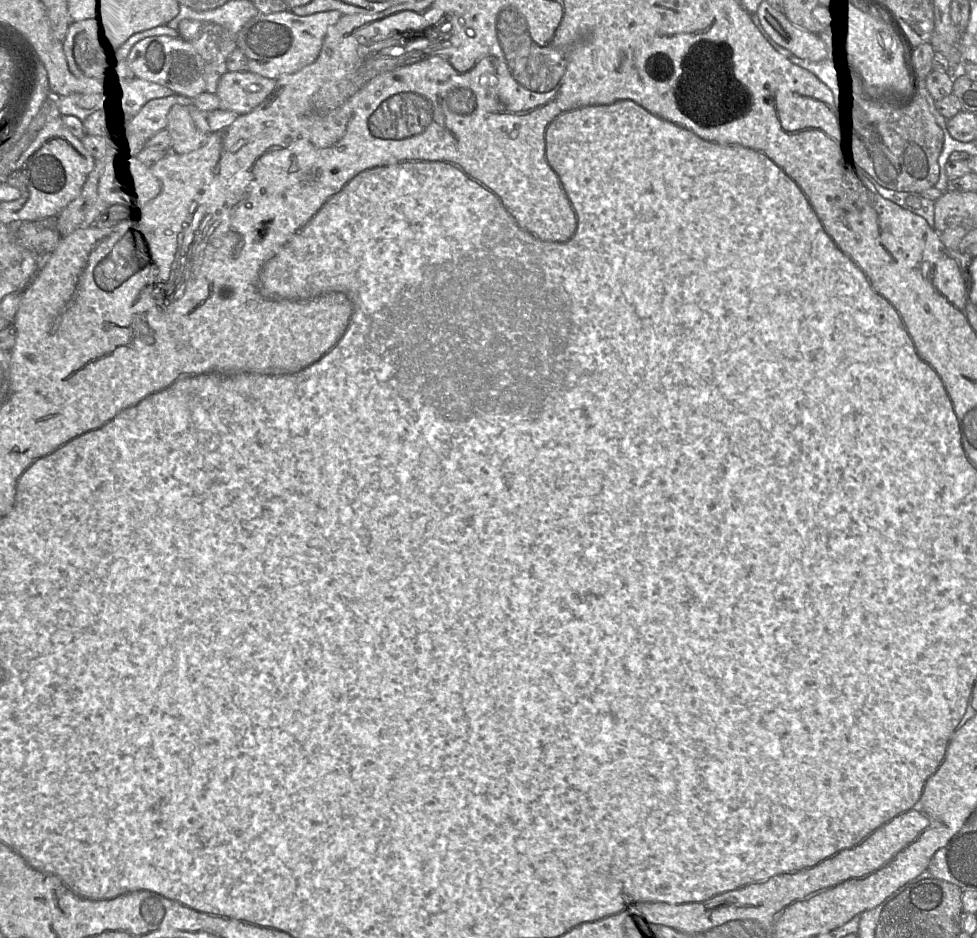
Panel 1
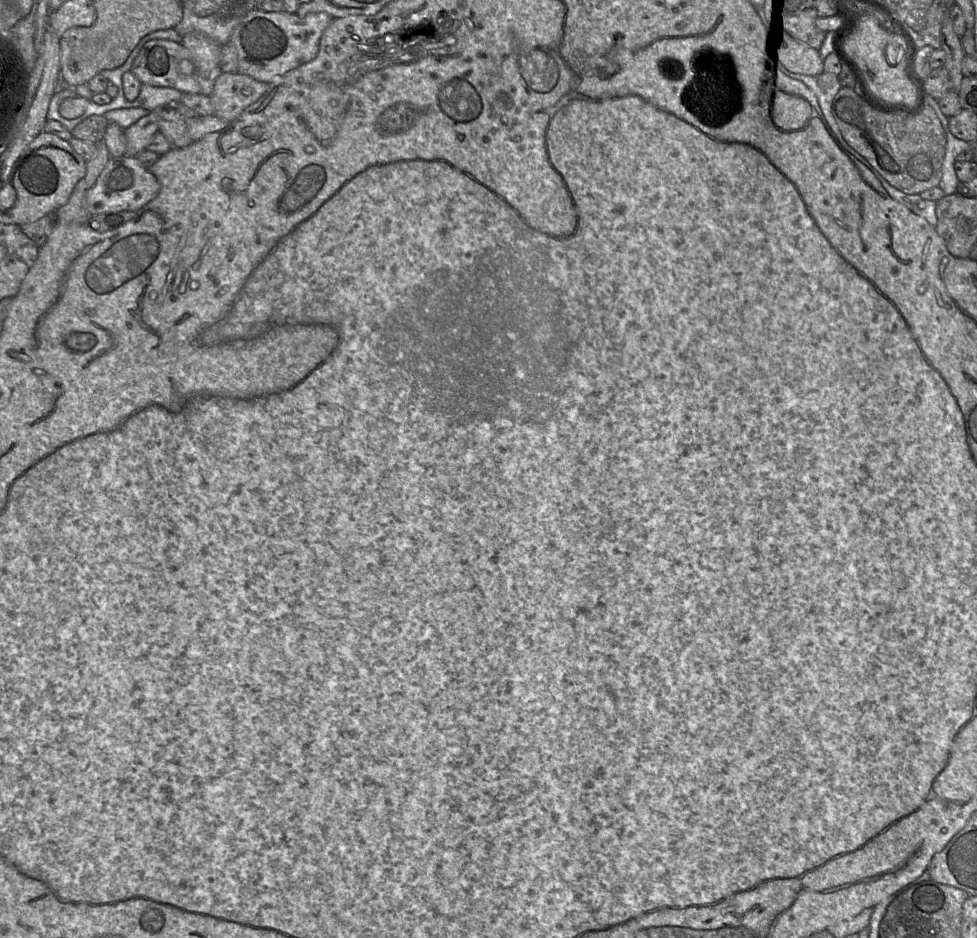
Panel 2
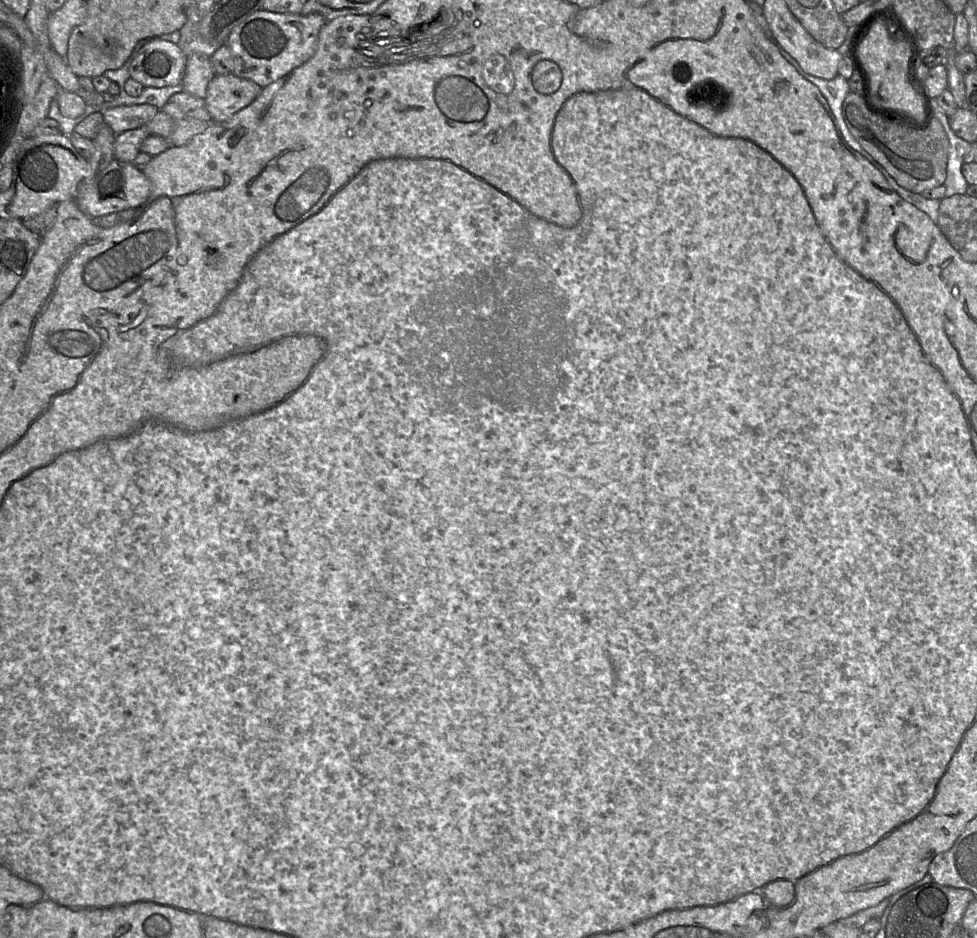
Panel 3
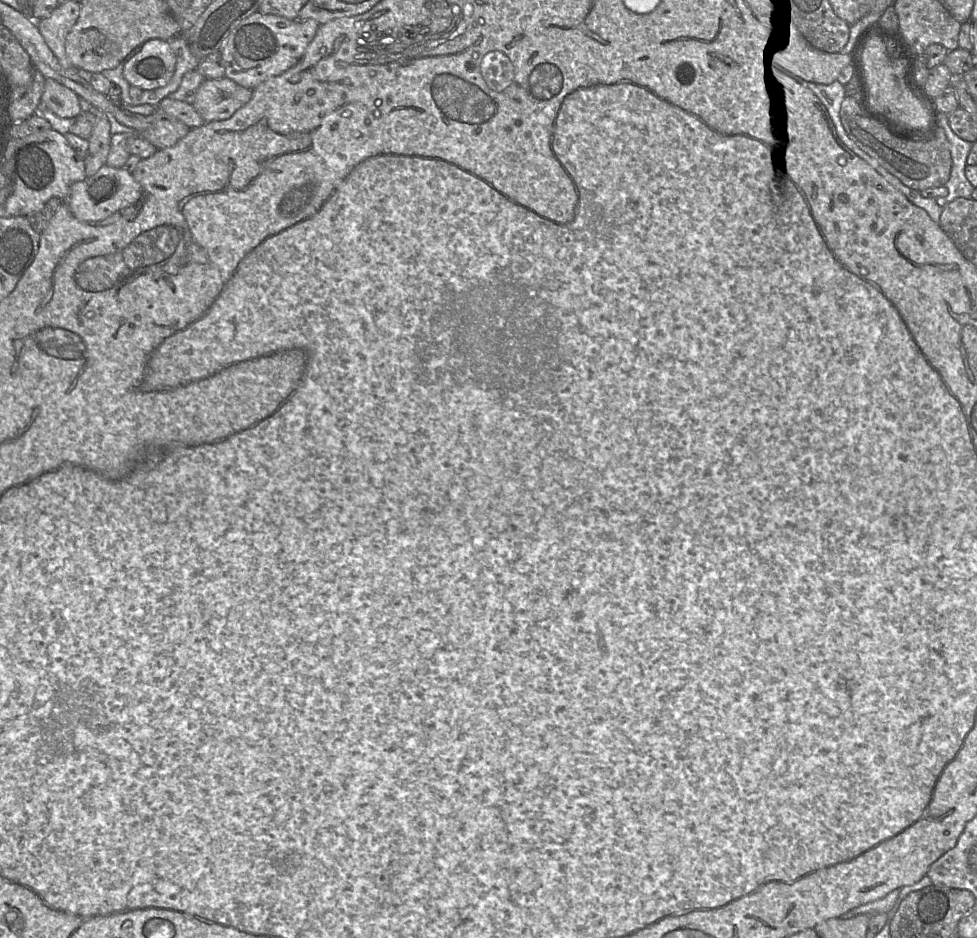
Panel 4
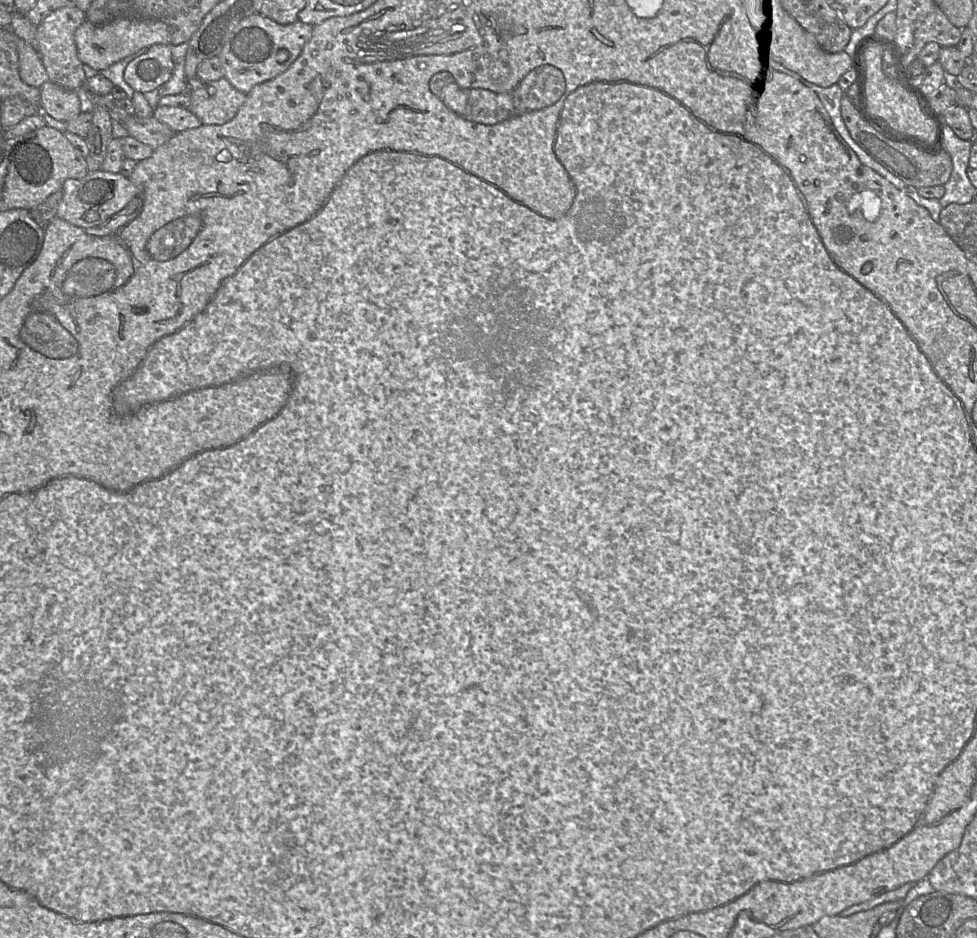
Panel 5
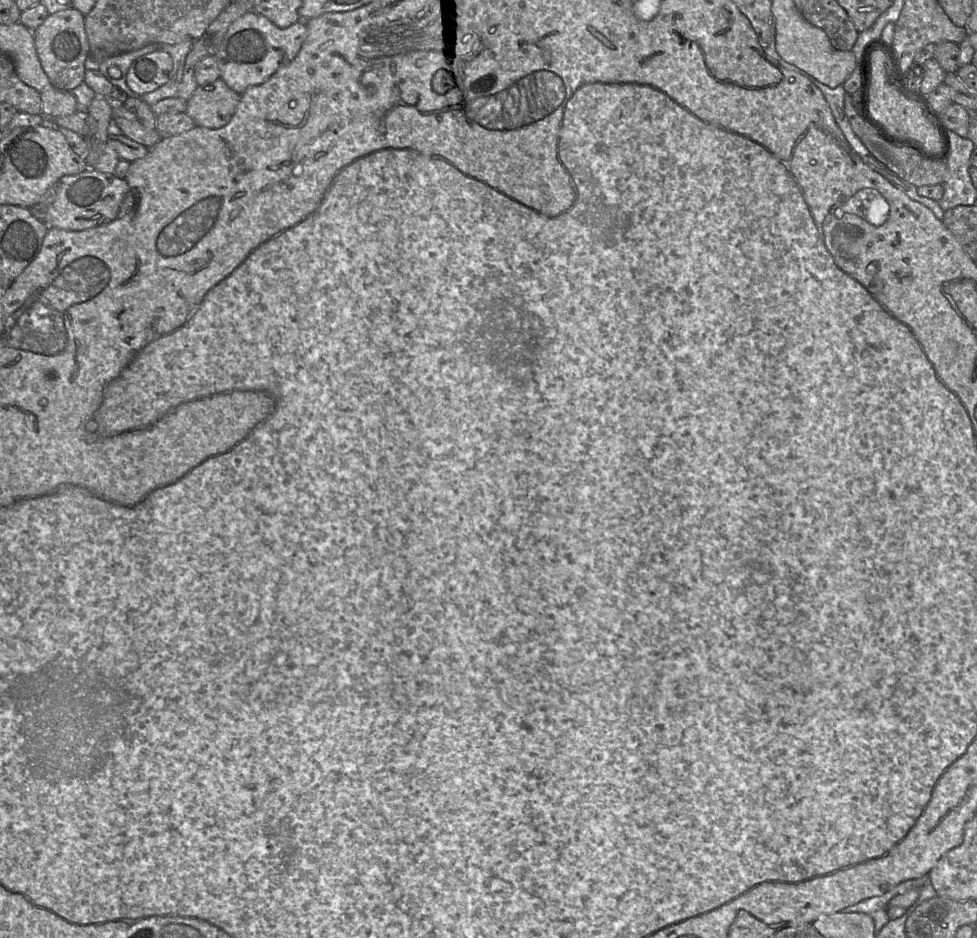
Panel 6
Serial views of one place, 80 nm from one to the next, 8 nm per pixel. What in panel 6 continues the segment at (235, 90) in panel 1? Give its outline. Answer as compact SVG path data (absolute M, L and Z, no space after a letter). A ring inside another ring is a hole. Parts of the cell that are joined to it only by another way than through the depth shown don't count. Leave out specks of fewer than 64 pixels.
M219 78L195 89L187 101L186 113L198 126L218 129L230 122L240 96Z

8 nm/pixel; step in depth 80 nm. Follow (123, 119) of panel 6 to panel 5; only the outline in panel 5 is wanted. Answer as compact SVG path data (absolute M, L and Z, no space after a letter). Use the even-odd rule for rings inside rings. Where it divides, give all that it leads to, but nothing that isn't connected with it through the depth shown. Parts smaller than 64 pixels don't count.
M130 115L124 121L124 126L130 136L151 146L154 150L166 143L175 133L154 116L141 118L137 115Z

